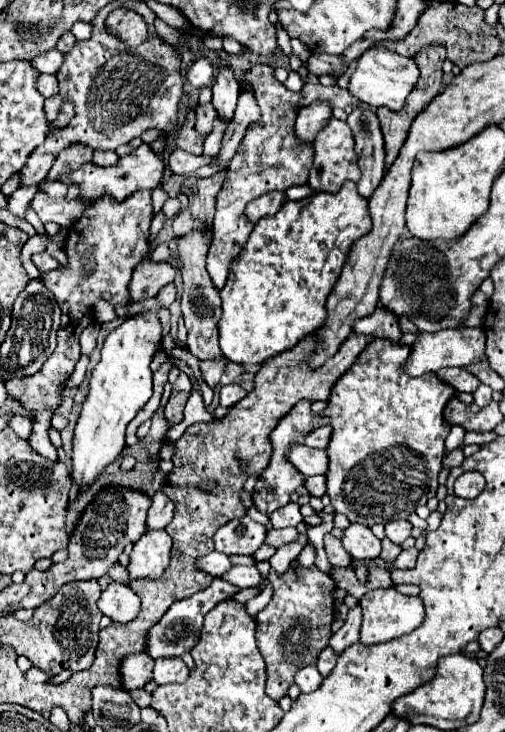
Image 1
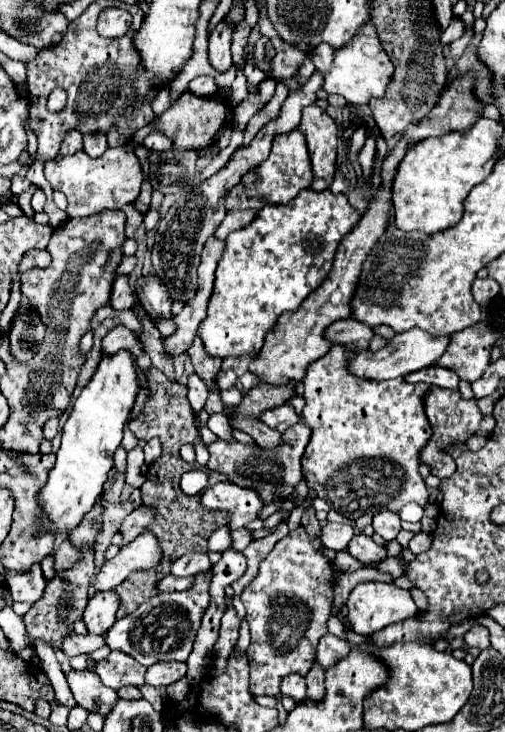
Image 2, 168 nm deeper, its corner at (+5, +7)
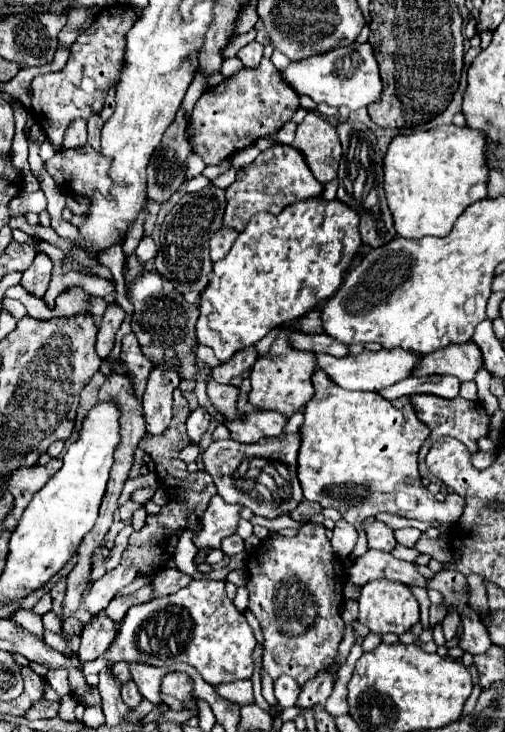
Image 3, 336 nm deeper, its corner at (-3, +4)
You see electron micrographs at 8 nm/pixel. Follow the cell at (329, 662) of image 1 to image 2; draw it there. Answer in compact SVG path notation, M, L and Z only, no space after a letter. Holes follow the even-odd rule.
M312 667L310 673L306 675L306 697L304 701L320 703L324 699L324 673L322 667Z

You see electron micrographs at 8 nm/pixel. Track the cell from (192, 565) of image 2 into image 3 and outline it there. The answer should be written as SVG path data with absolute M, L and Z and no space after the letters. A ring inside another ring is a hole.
M166 568L162 572L158 572L154 578L154 592L156 596L166 596L166 594L174 594L178 592L180 588L188 586L192 582L192 576L190 574L184 574L180 572L178 568Z

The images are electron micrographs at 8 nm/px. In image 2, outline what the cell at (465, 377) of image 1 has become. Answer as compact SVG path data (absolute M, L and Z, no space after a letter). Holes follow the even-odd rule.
M426 367L422 371L414 371L410 375L404 377L408 383L428 383L440 389L458 389L458 375L454 375L454 371L444 369L444 367Z

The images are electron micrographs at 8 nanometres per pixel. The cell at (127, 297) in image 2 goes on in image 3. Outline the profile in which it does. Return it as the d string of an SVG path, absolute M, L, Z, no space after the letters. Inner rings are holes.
M108 304L108 310L102 318L102 324L100 324L100 330L98 330L98 340L96 340L96 352L100 358L106 358L114 346L114 336L120 328L120 324L124 322L126 318L126 312L116 304Z

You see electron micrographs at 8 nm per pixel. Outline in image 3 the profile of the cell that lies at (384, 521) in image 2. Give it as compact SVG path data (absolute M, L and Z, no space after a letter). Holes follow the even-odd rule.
M374 520L374 524L370 528L366 528L366 534L368 534L368 548L374 548L374 550L390 552L398 544L394 530L388 524L378 522L378 520Z

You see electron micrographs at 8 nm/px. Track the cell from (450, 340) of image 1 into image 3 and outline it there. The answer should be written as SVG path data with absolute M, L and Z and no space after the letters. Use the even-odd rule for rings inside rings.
M392 348L392 350L378 350L378 352L370 352L364 350L362 354L350 354L344 358L336 358L330 354L318 354L318 368L324 370L326 374L330 374L330 378L346 388L346 390L382 390L392 386L394 382L400 382L404 378L408 378L416 366L422 362L422 356L418 352L410 352L410 350L402 350L402 348Z

